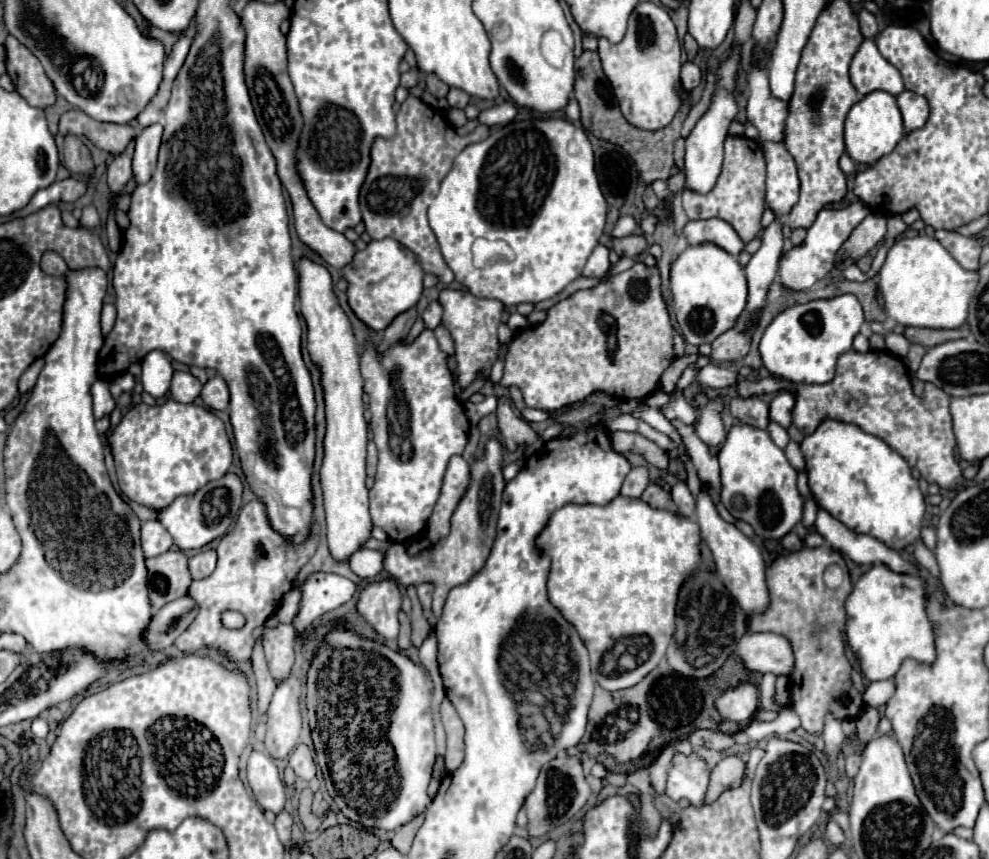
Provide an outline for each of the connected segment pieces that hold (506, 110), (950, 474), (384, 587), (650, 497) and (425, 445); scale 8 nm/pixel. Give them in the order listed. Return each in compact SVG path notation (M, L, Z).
M501 103L501 105L493 105L491 109L481 111L479 117L477 117L477 123L479 123L479 125L487 125L487 127L507 125L509 121L513 121L515 115L517 115L515 105L511 105L511 103Z
M889 351L843 353L837 361L833 381L823 385L799 385L795 393L793 425L805 436L811 435L825 419L859 425L865 433L877 435L889 443L909 467L917 467L925 481L937 483L947 491L947 497L953 499L969 481L963 477L963 469L953 455L955 435L951 429L949 395L931 383L925 383L925 393L921 397L915 395L905 363L891 355Z
M391 579L371 583L359 595L357 611L373 625L377 635L381 635L383 639L397 639L399 609L401 593L397 583Z
M651 483L651 485L643 491L641 499L643 499L645 503L649 503L651 507L665 509L667 503L669 503L669 493L665 491L665 487L661 487L661 485L657 485L657 483Z
M429 329L423 331L411 345L395 345L385 353L385 357L379 357L375 349L367 347L361 355L361 375L365 379L365 393L369 393L373 441L379 451L375 483L369 491L371 519L375 527L381 527L389 535L389 539L409 541L423 531L433 511L449 457L463 453L469 421L463 413L463 405L455 397L455 383L447 369L447 355L439 349L437 339Z

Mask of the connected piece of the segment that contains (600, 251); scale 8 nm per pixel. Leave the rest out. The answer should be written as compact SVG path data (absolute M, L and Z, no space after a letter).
M597 245L595 249L593 249L593 253L589 255L589 259L587 259L587 265L585 265L585 269L583 269L583 275L585 277L601 277L607 269L609 269L609 249L605 247L605 245Z

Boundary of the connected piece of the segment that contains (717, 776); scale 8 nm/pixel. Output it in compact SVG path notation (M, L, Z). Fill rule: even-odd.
M729 755L721 759L711 771L711 783L705 795L705 803L713 803L723 791L739 787L743 781L743 771L745 771L745 763L737 755Z

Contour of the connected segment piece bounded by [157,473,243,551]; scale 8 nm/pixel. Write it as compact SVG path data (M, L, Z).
M227 473L217 481L209 481L205 487L201 487L193 495L177 497L169 507L159 511L157 519L169 531L169 535L173 537L173 543L179 549L183 549L183 551L201 549L203 545L207 545L213 539L219 539L227 533L229 525L233 523L233 519L237 517L237 513L241 509L241 491L243 491L241 479L233 473Z

